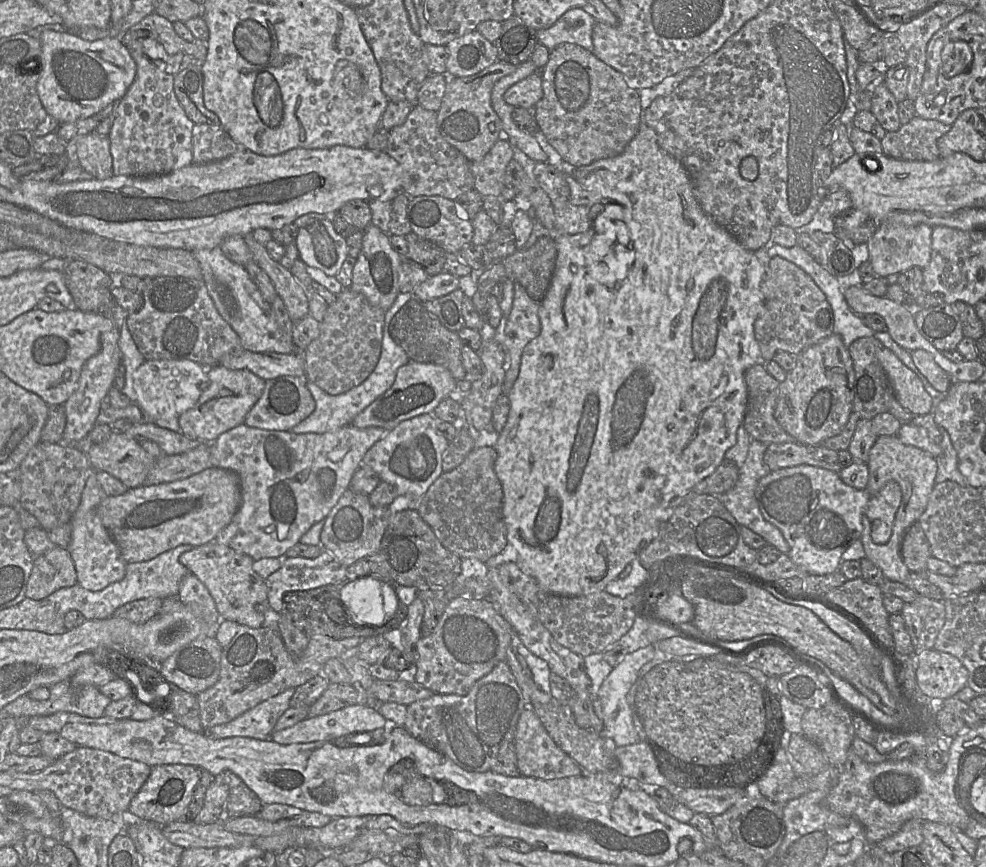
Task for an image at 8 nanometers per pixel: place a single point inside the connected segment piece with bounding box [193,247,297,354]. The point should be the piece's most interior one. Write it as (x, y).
(236, 297)

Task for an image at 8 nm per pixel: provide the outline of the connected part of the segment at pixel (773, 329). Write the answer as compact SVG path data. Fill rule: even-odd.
M779 256L772 257L766 265L761 291L764 304L754 322L754 334L763 363L771 361L777 351L798 355L833 333L833 312L825 294L813 279L794 263Z

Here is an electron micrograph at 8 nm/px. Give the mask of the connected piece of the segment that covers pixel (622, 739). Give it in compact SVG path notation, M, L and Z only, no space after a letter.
M651 644L626 654L624 659L613 668L604 680L596 696L593 696L594 712L603 722L603 730L600 735L605 739L613 739L617 747L636 744L641 741L633 725L632 709L627 703L626 695L637 681L640 669L655 657L656 646Z

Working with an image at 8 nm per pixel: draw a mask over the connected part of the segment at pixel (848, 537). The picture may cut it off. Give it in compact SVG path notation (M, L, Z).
M799 465L771 471L759 481L755 497L764 519L776 526L789 544L790 559L809 574L825 575L839 570L842 553L860 539L863 530L861 519L871 496L866 489L859 490L845 484L837 472Z

